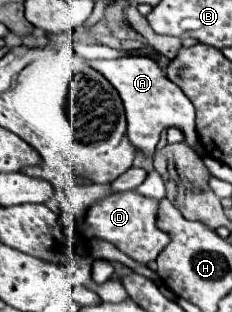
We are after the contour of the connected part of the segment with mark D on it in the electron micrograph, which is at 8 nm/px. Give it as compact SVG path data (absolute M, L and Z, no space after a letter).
M125 191L125 193L115 193L111 197L105 197L97 203L93 203L87 209L87 217L84 218L83 224L73 219L72 215L67 214L63 214L59 218L59 223L70 241L72 241L72 230L80 229L81 236L105 239L105 241L113 243L119 251L129 255L133 261L137 261L141 265L149 265L151 261L157 259L159 251L169 243L169 237L165 233L161 233L155 225L157 209L159 209L157 201L151 201L135 191Z

